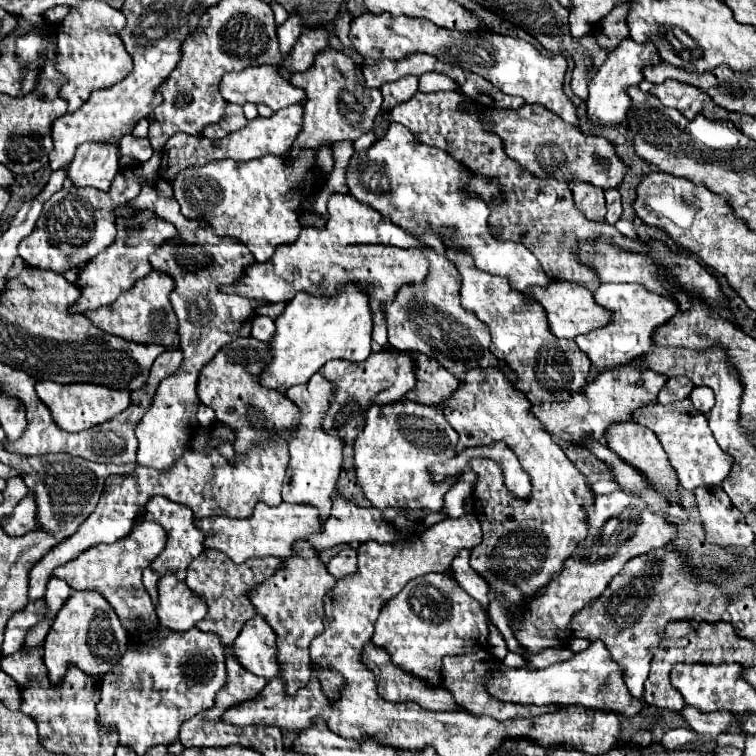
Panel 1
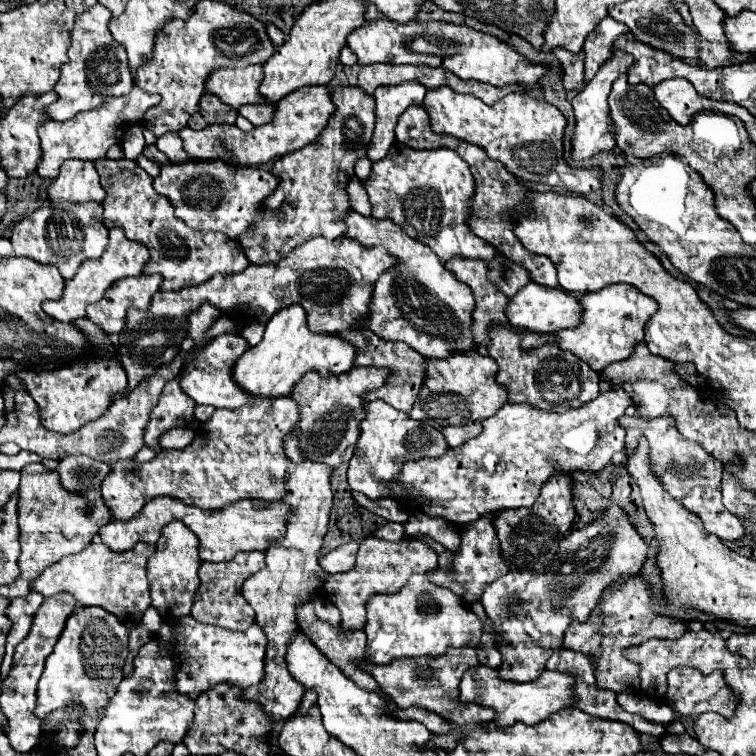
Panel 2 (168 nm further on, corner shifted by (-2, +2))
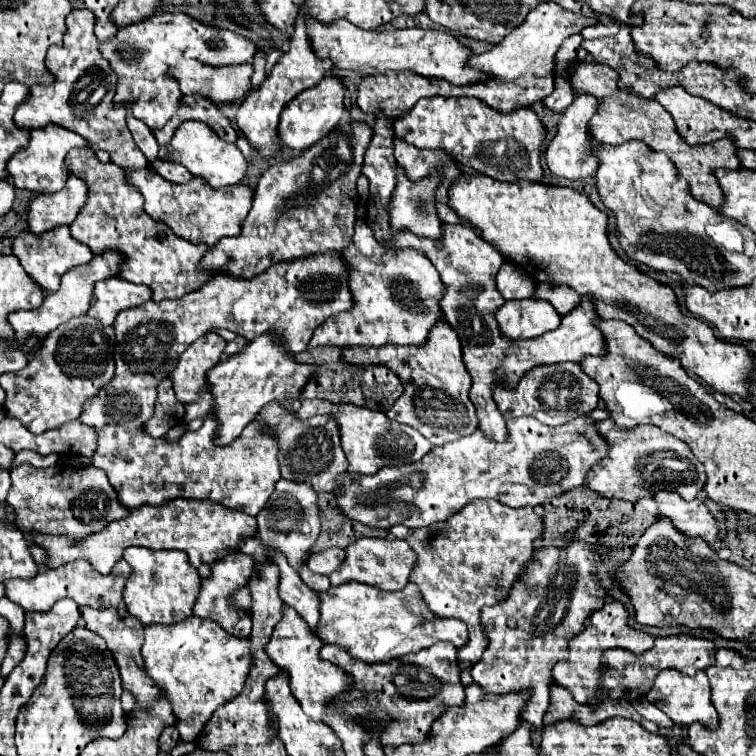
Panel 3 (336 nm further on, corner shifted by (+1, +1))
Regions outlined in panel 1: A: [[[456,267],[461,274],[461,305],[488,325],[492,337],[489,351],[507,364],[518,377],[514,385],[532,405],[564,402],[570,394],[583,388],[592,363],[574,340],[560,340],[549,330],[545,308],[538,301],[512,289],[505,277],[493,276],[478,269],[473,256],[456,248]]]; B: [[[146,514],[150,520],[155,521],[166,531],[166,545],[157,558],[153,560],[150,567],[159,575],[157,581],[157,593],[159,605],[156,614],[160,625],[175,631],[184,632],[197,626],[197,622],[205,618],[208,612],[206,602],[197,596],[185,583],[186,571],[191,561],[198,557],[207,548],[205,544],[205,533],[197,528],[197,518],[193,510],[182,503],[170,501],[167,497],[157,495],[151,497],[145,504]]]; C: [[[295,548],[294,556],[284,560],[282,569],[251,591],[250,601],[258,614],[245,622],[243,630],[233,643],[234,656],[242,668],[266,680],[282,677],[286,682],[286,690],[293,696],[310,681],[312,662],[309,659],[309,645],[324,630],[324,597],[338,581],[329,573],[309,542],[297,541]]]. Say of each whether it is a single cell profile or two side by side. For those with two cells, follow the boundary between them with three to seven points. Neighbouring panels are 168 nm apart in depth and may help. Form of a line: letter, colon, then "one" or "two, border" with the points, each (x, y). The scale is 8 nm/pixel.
A: one
B: two, border (159, 576), (171, 571), (183, 580)
C: two, border (257, 614), (260, 614), (265, 619), (276, 634), (278, 675)

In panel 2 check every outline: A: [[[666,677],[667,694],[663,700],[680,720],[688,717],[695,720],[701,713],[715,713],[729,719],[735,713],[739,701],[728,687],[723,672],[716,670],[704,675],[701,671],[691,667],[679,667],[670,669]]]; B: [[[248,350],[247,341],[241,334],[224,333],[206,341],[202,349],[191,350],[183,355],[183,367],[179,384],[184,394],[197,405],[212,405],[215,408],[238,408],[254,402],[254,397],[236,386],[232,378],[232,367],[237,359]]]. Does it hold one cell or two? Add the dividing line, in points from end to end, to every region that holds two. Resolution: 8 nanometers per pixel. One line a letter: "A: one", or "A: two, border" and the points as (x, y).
A: one
B: one

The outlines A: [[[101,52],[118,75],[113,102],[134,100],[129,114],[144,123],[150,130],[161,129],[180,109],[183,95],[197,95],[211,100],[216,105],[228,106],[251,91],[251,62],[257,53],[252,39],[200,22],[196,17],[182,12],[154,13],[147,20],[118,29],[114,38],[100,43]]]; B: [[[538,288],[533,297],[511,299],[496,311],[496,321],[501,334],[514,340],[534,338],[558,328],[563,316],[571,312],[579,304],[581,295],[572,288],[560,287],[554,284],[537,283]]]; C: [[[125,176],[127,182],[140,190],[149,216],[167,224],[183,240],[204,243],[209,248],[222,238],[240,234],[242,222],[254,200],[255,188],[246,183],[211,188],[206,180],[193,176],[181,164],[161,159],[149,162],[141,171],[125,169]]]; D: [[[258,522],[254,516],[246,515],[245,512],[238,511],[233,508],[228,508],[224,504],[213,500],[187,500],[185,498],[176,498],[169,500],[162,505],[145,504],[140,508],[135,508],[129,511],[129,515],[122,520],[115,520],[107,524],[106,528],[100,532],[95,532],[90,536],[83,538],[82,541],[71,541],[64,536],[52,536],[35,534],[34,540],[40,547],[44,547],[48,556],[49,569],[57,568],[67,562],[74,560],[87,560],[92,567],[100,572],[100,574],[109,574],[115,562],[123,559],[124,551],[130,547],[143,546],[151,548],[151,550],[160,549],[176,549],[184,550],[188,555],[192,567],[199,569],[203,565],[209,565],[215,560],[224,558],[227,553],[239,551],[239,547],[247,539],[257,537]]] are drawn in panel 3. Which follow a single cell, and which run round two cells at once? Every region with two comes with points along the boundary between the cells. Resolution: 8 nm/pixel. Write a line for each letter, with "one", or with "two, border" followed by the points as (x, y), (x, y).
A: two, border (250, 63), (212, 66), (192, 58), (182, 58), (169, 72), (178, 81), (183, 94)
B: two, border (532, 297), (546, 299), (562, 317)
C: two, border (148, 166), (164, 178), (174, 182), (185, 182), (193, 177)
D: one

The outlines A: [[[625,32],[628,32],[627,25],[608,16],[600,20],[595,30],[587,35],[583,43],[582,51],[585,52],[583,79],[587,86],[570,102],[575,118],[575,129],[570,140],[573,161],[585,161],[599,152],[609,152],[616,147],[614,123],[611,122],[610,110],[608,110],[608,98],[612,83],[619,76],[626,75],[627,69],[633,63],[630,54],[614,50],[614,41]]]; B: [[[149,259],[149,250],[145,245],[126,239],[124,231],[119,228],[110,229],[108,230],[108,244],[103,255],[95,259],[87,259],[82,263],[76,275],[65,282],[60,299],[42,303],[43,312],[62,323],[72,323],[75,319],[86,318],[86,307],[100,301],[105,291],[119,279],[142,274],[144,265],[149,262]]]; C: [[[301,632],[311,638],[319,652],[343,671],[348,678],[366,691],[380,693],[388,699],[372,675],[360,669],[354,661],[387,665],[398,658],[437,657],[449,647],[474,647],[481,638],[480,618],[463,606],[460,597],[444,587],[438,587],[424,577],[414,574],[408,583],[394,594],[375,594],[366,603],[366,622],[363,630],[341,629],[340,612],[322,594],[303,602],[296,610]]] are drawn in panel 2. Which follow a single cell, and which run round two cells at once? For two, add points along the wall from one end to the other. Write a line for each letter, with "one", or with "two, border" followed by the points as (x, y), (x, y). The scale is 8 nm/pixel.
A: two, border (615, 51), (599, 68), (588, 84)
B: one
C: two, border (364, 630), (366, 636), (364, 658), (366, 661)

